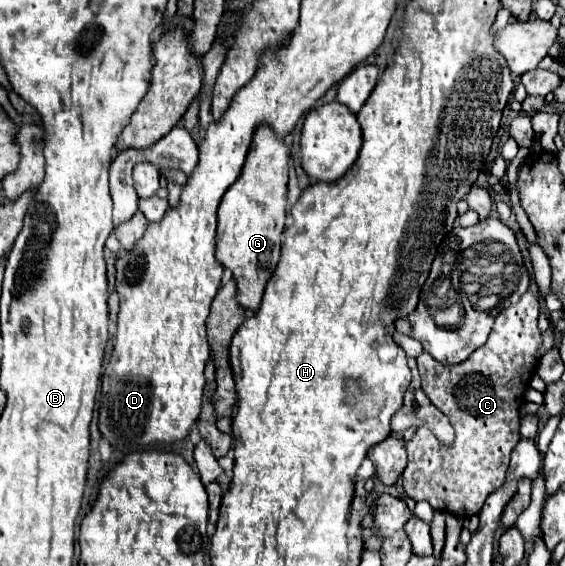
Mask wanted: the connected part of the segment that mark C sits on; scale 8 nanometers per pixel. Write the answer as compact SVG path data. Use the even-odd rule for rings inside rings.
M528 290L520 302L512 304L510 308L502 310L496 316L496 322L492 326L492 332L488 336L488 342L470 354L468 360L444 366L438 360L434 360L428 352L422 352L418 360L418 370L422 376L422 390L430 398L430 402L448 416L456 440L452 446L438 444L436 436L430 430L418 428L414 438L406 442L408 452L408 466L402 474L404 478L404 492L420 502L426 500L434 510L450 512L462 520L470 516L478 516L482 510L482 504L490 492L500 488L504 482L510 452L516 448L516 442L520 440L518 428L520 428L520 406L522 406L522 394L528 388L528 382L532 378L532 372L538 364L538 350L542 346L542 332L538 328L538 300L532 290Z

